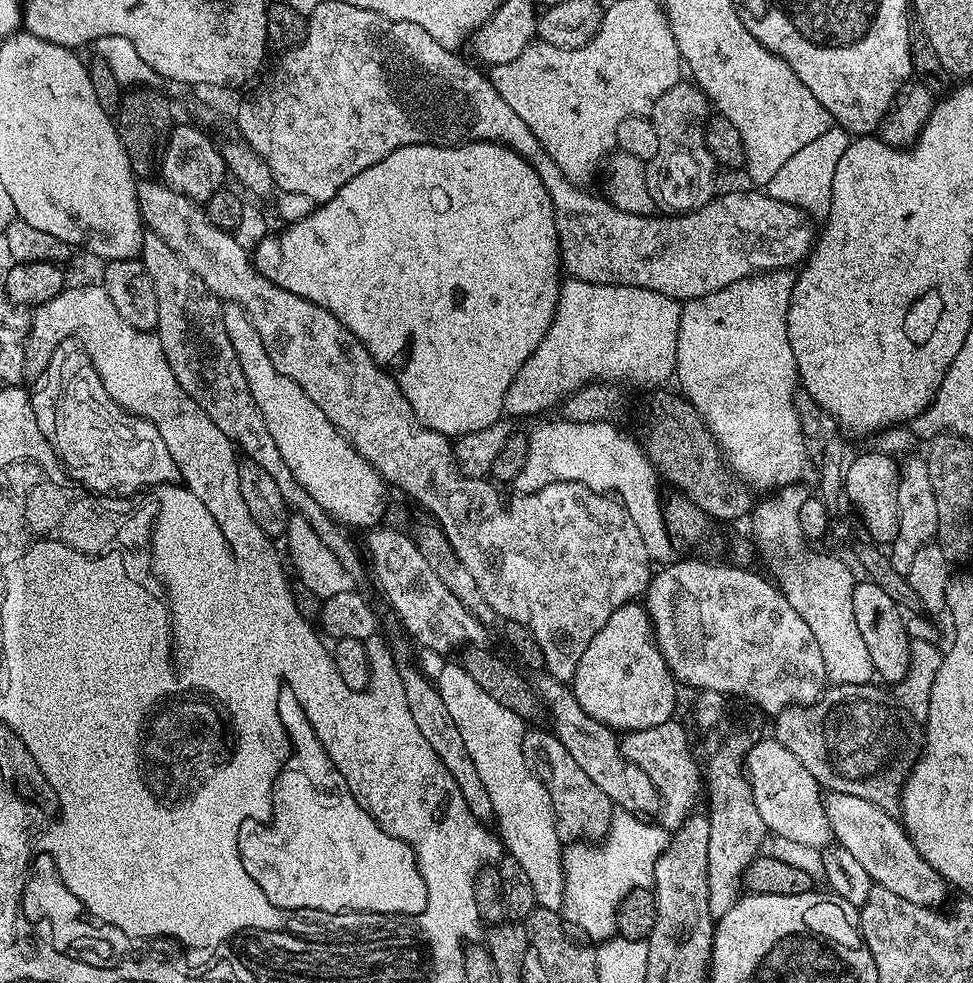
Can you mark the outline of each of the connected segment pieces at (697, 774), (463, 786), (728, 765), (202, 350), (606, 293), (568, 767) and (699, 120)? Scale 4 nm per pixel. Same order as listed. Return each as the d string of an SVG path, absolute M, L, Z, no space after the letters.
M673 718L662 722L662 726L650 726L646 730L625 732L620 740L620 751L624 759L638 766L650 778L656 787L659 800L659 823L669 830L679 828L681 820L693 811L696 795L702 792L702 772L698 760L692 757L692 748L688 745L688 732Z
M403 635L401 636L391 637L390 647L396 658L396 669L402 678L402 686L406 690L406 706L410 706L410 714L413 716L414 722L418 722L422 726L429 726L428 724L445 724L447 726L445 727L444 740L437 739L435 741L438 758L446 766L446 770L452 776L452 781L459 786L462 798L466 798L468 811L474 813L477 818L491 817L490 794L486 794L486 786L482 786L482 778L478 778L474 758L470 758L470 753L466 750L466 742L462 742L462 734L458 734L458 726L451 724L450 710L446 710L446 702L442 702L442 694L429 677L427 680L416 669L416 664L412 661L412 652L408 649L409 641Z
M748 720L745 724L721 722L711 729L704 740L702 772L706 777L710 822L710 846L708 847L708 909L714 918L728 913L742 895L744 871L752 859L761 855L760 843L766 837L766 829L758 810L754 806L752 791L744 770L744 760L758 739L756 724Z
M145 231L139 257L146 266L146 272L154 285L154 294L157 295L158 322L154 330L162 344L168 369L182 386L183 392L198 405L201 413L215 426L217 432L238 445L242 452L244 450L243 455L247 459L266 470L277 483L289 509L310 522L316 535L333 552L342 569L350 576L353 587L364 590L370 584L370 574L365 561L363 564L355 544L348 536L350 534L347 529L322 510L318 502L297 482L294 474L290 473L289 466L283 461L270 430L266 428L265 419L262 418L258 404L254 402L241 363L237 360L233 343L226 334L220 298L209 290L196 272L178 258L174 250L170 250L170 246L166 246L166 242L162 242L162 238L158 238L158 234Z
M565 279L560 285L560 293L558 294L558 302L554 310L554 318L550 330L546 330L546 334L540 342L538 348L534 350L534 362L530 366L538 366L542 376L570 376L570 382L578 382L581 380L584 385L594 384L597 382L607 382L613 386L619 385L619 380L629 380L632 384L645 384L648 390L656 390L667 380L673 379L676 371L676 351L678 350L678 326L680 325L681 301L670 298L666 294L658 294L658 290L650 290L649 288L639 288L638 286L630 286L629 284L595 284L594 282L582 282L581 280Z
M540 728L525 731L522 742L522 754L526 758L526 766L544 785L550 794L550 802L554 806L554 818L558 826L558 838L561 845L578 844L581 842L600 842L608 833L608 827L612 821L614 805L590 777L581 770L578 762L570 758L566 746L558 742L551 731Z
M694 82L670 86L670 90L666 90L666 94L654 102L650 119L658 134L658 154L647 161L644 173L653 205L664 214L698 211L718 192L718 165L708 149L706 131L710 119L708 95Z

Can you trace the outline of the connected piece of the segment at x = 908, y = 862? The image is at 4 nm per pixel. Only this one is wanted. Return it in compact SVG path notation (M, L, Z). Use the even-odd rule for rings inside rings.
M828 792L824 796L824 809L835 843L854 854L866 874L870 874L875 887L890 890L890 894L898 894L898 898L927 908L939 909L943 905L940 903L950 893L948 881L918 854L903 823L889 809L874 806L874 802L866 802L866 798L854 798L841 792Z

